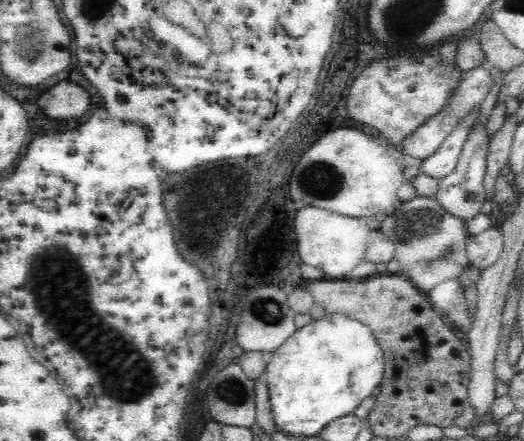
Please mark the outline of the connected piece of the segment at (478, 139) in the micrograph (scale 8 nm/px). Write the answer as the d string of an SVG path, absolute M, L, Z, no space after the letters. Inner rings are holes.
M481 123L473 127L464 141L459 161L448 176L439 179L439 189L434 196L435 200L446 210L446 212L466 222L480 213L483 203L487 200L484 190L484 175L486 172L486 156L490 146L490 138L486 131L486 125Z

